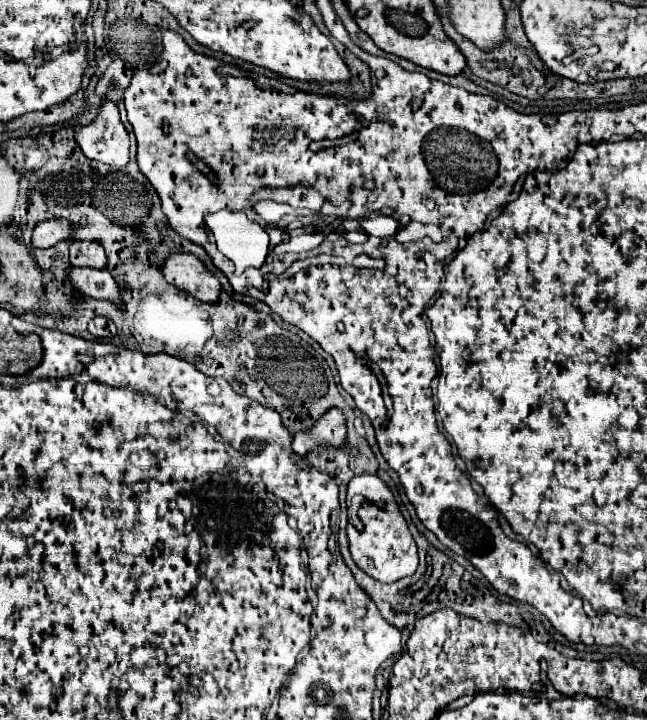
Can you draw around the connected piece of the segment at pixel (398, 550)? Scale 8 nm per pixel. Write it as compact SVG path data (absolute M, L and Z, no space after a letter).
M359 474L349 482L347 502L351 502L351 498L357 494L363 498L361 508L357 512L361 526L355 526L353 522L347 526L353 562L371 578L375 578L379 582L387 582L387 584L397 582L405 576L411 576L419 564L417 546L415 546L415 540L407 528L407 522L393 498L389 486L377 476Z

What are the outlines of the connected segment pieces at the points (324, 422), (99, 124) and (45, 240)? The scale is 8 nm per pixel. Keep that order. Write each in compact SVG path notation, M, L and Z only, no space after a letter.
M331 408L321 420L313 424L309 432L297 432L293 440L293 450L305 456L309 450L317 446L345 446L347 430L345 418L337 408Z
M109 98L103 100L99 114L87 126L77 128L75 140L83 154L121 170L129 162L129 134L119 120L119 108Z
M51 218L45 222L39 222L33 230L33 246L35 248L51 248L59 240L67 240L73 232L73 226L67 218Z

